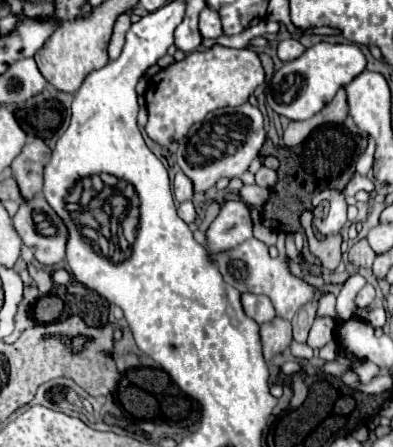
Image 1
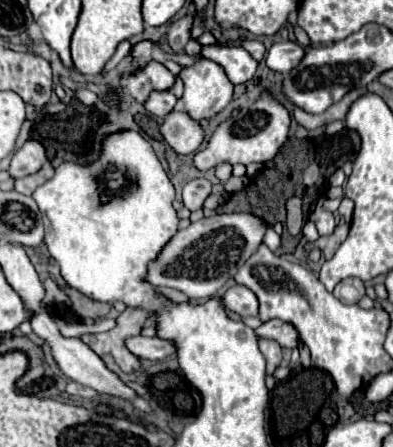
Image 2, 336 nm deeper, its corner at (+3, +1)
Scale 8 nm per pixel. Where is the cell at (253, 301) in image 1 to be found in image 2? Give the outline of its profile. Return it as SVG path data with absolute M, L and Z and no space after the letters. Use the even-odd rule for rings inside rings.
M241 284L231 286L225 294L223 294L223 304L227 310L239 314L239 316L257 316L259 314L259 300L257 296Z

